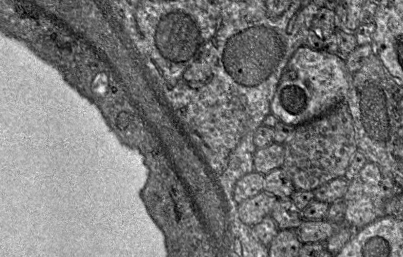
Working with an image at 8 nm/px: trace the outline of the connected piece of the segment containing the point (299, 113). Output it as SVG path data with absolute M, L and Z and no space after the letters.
M299 47L290 58L274 97L271 113L288 125L298 126L322 116L338 103L346 101L352 74L347 70L345 57L339 53Z

